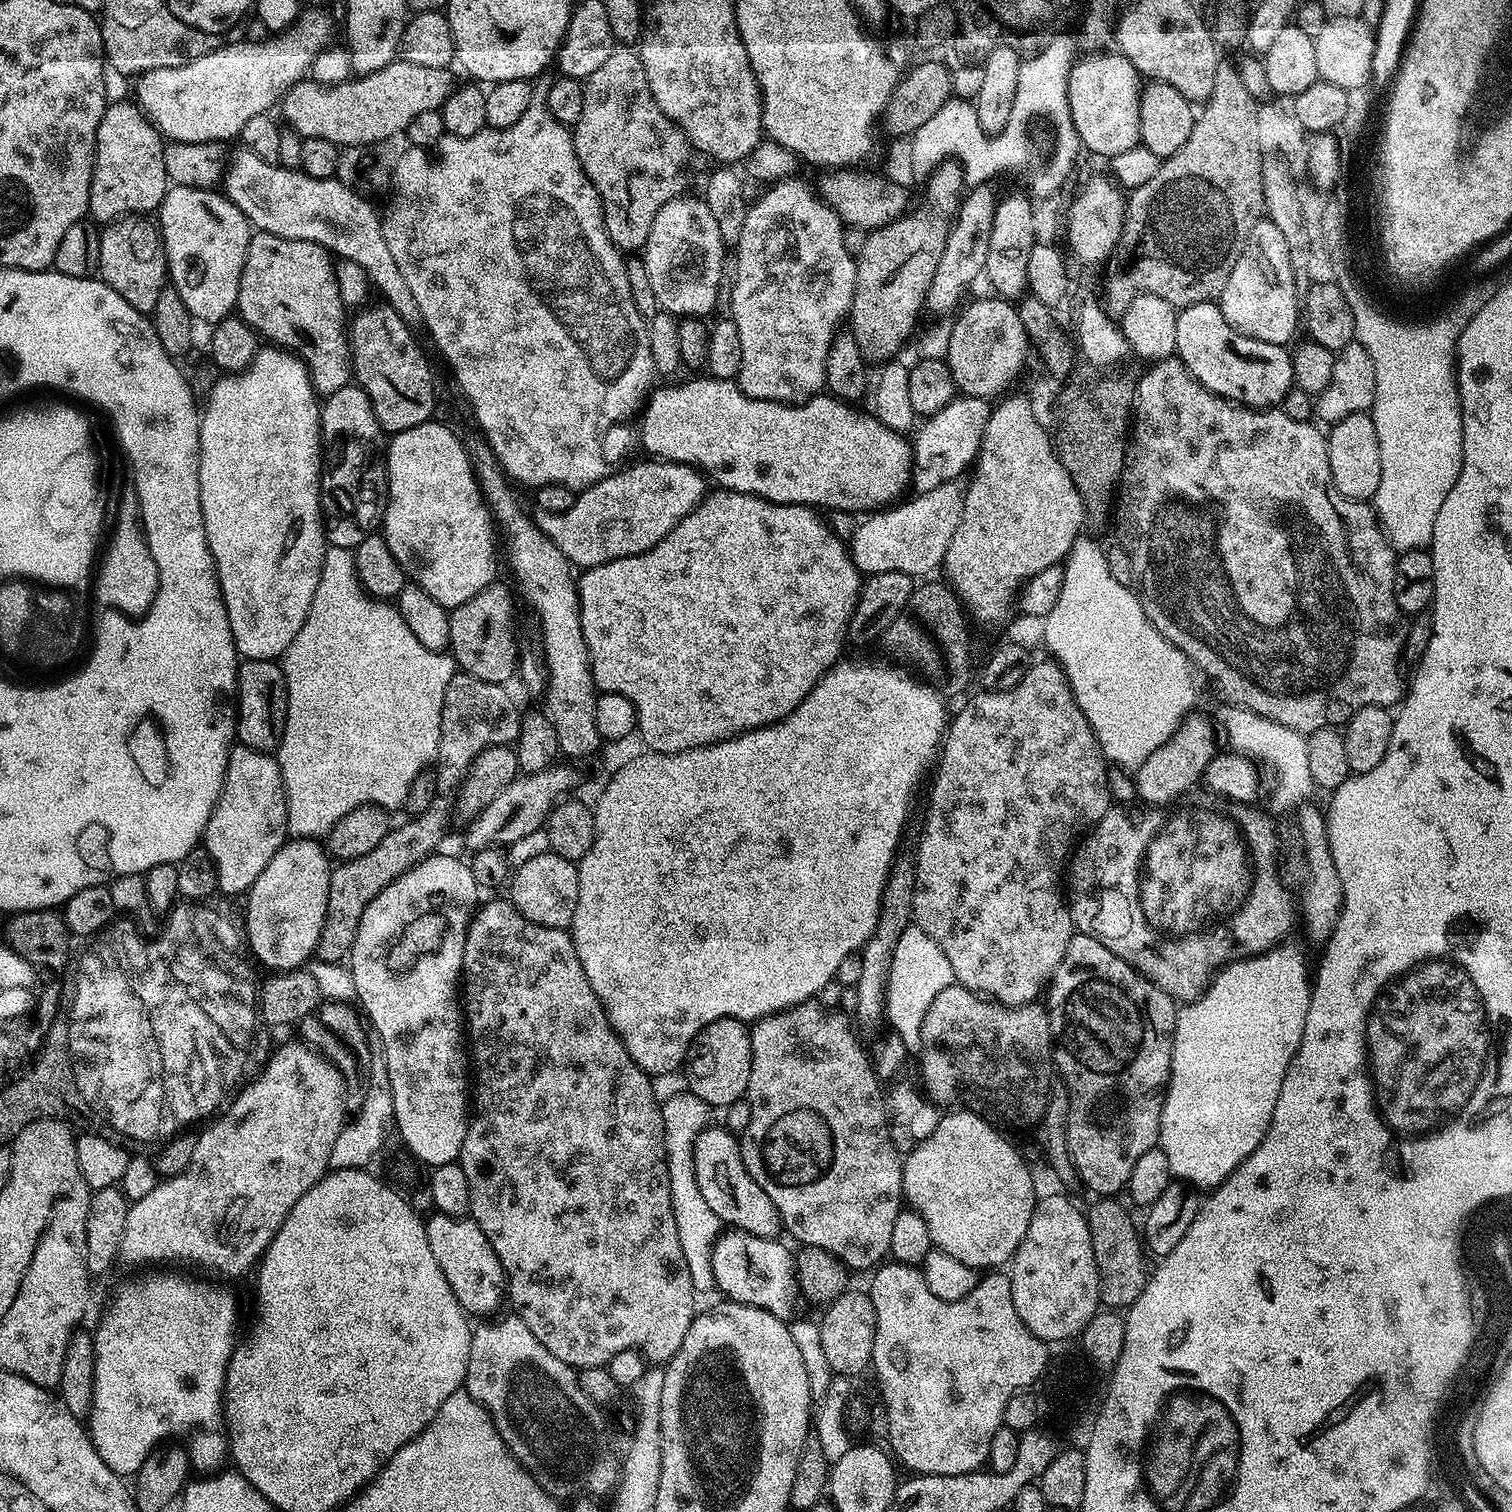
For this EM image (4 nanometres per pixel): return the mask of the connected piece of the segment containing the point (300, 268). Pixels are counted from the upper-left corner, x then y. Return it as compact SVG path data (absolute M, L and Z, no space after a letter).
M257 231L252 237L240 279L236 308L245 320L265 341L300 357L308 368L312 386L321 397L342 390L353 379L350 336L346 331L346 306L338 294L336 269L333 257L322 245L313 241L287 240L272 233Z

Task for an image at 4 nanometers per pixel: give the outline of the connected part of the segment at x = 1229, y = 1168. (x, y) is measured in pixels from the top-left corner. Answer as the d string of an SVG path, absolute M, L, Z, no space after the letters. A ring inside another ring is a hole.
M1275 946L1269 948L1267 952L1261 952L1258 956L1249 956L1247 960L1234 960L1230 964L1225 964L1212 977L1208 987L1204 990L1204 995L1185 1003L1179 1009L1176 1018L1176 1033L1172 1039L1172 1075L1168 1077L1166 1091L1160 1105L1158 1147L1168 1159L1173 1177L1185 1185L1211 1190L1221 1184L1260 1145L1262 1138L1268 1132L1268 1127L1272 1124L1274 1106L1278 1102L1278 1090L1282 1090L1282 1078L1286 1078L1286 1070L1292 1059L1296 1057L1296 1051L1302 1042L1302 1034L1306 1026L1306 1010L1310 1006L1310 998L1312 997L1310 964L1308 968L1303 954L1298 949L1282 947Z

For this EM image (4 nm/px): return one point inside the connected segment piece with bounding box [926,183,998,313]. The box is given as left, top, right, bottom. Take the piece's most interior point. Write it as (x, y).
(963, 261)

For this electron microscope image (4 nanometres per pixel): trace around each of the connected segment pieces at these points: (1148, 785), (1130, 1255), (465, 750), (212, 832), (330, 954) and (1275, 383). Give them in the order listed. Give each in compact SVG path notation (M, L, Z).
M1189 719L1180 725L1177 731L1142 766L1135 769L1134 781L1136 795L1148 804L1172 804L1183 792L1191 790L1201 783L1206 766L1215 758L1218 751L1216 734L1208 724L1200 720Z
M1100 1198L1094 1201L1086 1218L1091 1232L1091 1248L1094 1250L1096 1269L1099 1272L1099 1298L1101 1305L1110 1310L1124 1310L1137 1301L1145 1288L1148 1277L1144 1268L1142 1254L1144 1247L1136 1223L1123 1206L1114 1198Z
M467 674L452 677L446 688L438 754L434 761L434 775L441 785L459 789L472 764L490 747L515 745L520 734L522 711L512 701L509 689L502 684L482 682Z
M233 747L228 756L224 788L202 837L202 846L216 867L219 891L228 896L247 893L288 839L288 803L275 755Z
M429 814L423 818L405 819L405 824L400 824L388 831L382 842L370 850L368 854L363 854L360 858L346 860L337 863L330 874L330 894L328 895L328 905L326 906L326 918L324 919L324 929L320 935L320 947L318 956L321 961L343 961L349 955L355 942L355 935L358 934L359 922L362 921L363 911L370 905L372 899L379 894L386 886L394 883L400 875L422 863L424 859L432 855L441 846L440 839L444 836L448 824L442 817Z
M1216 302L1179 309L1175 355L1204 388L1245 408L1271 409L1294 387L1289 349L1282 344L1255 340L1232 328Z

